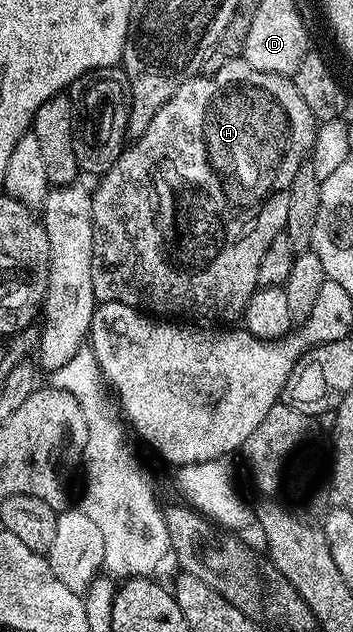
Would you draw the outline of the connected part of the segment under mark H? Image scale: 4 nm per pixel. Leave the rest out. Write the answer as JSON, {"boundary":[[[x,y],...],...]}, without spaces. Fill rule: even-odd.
{"boundary":[[[233,57],[218,69],[214,75],[201,75],[187,80],[180,89],[178,89],[171,97],[171,101],[167,101],[167,105],[163,105],[163,109],[159,109],[159,113],[155,113],[155,117],[151,121],[151,125],[147,125],[145,132],[132,140],[131,145],[126,146],[121,152],[121,156],[115,161],[113,168],[106,175],[100,176],[101,183],[96,188],[92,188],[93,197],[93,268],[91,269],[91,285],[98,303],[122,303],[128,307],[135,307],[142,313],[152,313],[157,317],[176,317],[181,321],[208,321],[213,325],[233,325],[233,323],[242,318],[245,313],[245,307],[251,301],[251,297],[259,290],[259,265],[263,259],[263,255],[267,252],[267,247],[271,245],[271,241],[275,240],[277,234],[284,232],[285,222],[287,221],[287,205],[288,193],[291,189],[291,183],[295,179],[296,171],[301,163],[306,162],[309,150],[314,150],[317,142],[318,121],[311,113],[311,109],[307,109],[307,101],[303,101],[303,97],[299,97],[299,89],[295,89],[292,78],[288,75],[276,75],[275,73],[263,73],[259,69],[255,69],[251,65],[247,65],[247,61],[243,57]]]}

